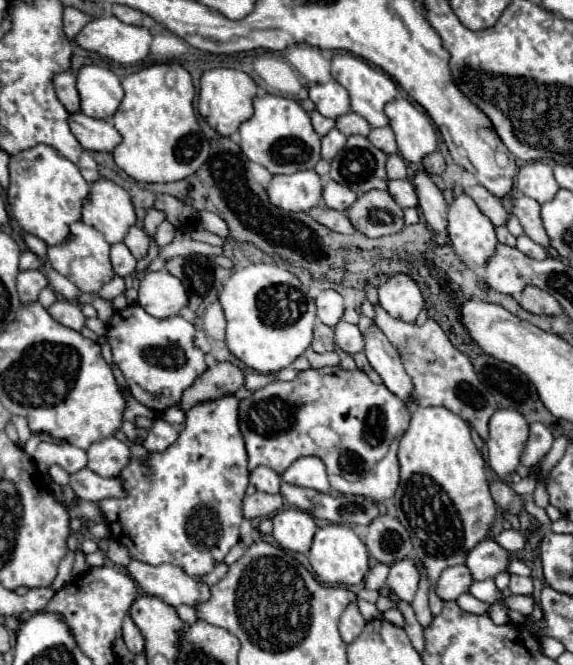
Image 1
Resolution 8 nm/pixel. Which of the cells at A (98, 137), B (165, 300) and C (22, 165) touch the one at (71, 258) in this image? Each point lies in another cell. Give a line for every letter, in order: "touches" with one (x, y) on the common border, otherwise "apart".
A: apart
B: apart
C: touches (66, 239)

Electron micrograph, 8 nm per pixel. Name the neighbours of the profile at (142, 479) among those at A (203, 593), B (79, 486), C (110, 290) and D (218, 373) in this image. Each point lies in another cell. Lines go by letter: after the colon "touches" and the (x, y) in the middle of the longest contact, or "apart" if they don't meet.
A: touches (167, 563)
B: touches (118, 497)
C: apart
D: touches (208, 401)

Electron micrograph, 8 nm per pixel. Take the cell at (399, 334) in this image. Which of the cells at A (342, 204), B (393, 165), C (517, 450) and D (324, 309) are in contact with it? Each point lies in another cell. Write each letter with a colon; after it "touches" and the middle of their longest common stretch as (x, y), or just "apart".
A: apart
B: apart
C: touches (488, 425)
D: apart

